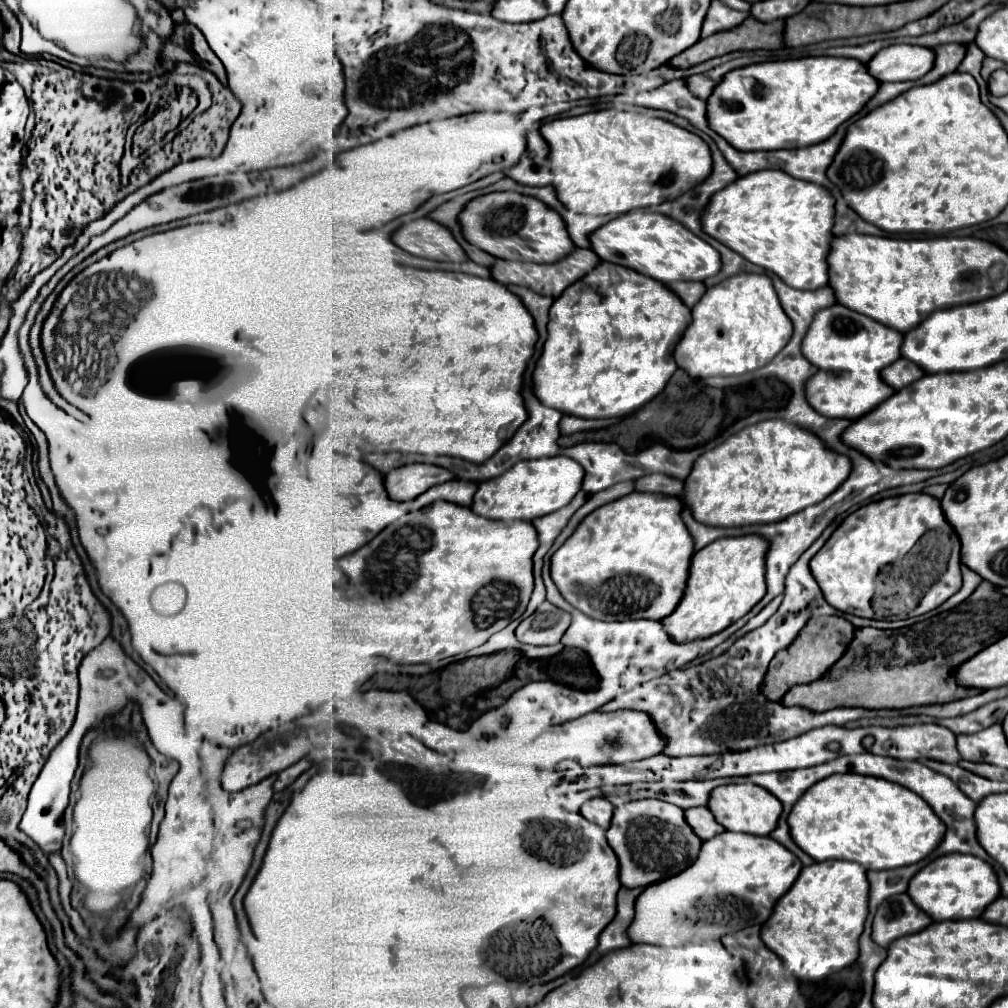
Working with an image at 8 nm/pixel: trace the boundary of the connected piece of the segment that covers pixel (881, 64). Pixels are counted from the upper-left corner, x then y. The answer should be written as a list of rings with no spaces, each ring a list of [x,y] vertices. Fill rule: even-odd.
[[[894,44],[880,50],[870,62],[870,74],[880,82],[918,80],[934,66],[934,50],[924,46]]]

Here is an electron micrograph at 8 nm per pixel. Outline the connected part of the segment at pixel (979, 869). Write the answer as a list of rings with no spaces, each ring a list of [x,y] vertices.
[[[944,854],[924,866],[908,886],[910,898],[932,920],[980,918],[988,904],[1000,896],[1000,884],[990,864],[972,854]]]

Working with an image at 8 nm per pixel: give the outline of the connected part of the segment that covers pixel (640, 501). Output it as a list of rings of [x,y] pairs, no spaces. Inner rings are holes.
[[[632,492],[588,514],[576,532],[552,556],[552,580],[560,594],[580,612],[596,620],[662,620],[678,606],[694,554],[694,540],[682,522],[682,502],[676,496]]]

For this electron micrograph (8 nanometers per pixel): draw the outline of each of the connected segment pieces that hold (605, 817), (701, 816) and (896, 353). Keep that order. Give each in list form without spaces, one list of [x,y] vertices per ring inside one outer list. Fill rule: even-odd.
[[[592,798],[588,800],[582,808],[580,808],[582,816],[588,818],[590,822],[596,822],[598,826],[602,826],[604,830],[610,826],[610,820],[612,820],[612,812],[614,812],[614,806],[606,800],[606,798]]]
[[[698,806],[698,808],[688,808],[686,812],[686,822],[692,826],[692,830],[702,838],[702,840],[710,840],[716,834],[724,832],[724,826],[720,826],[714,818],[714,814],[706,808],[706,806]]]
[[[842,304],[824,308],[812,320],[808,334],[804,338],[804,356],[810,362],[816,362],[822,370],[876,370],[890,366],[900,358],[904,334],[888,328],[864,314],[858,314]]]

